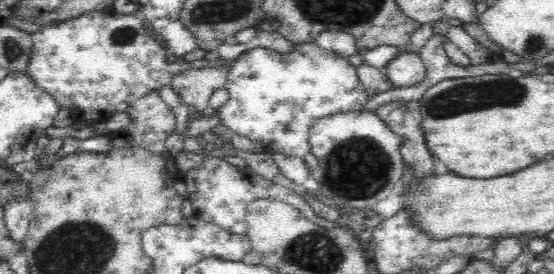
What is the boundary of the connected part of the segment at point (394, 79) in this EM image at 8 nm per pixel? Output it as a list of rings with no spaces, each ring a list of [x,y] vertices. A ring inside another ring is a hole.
[[[402,51],[383,70],[390,84],[397,88],[417,85],[425,77],[425,66],[420,56],[406,51]]]

